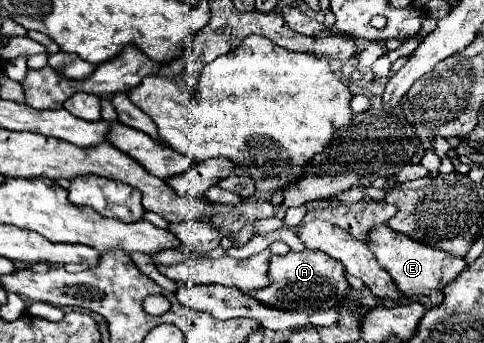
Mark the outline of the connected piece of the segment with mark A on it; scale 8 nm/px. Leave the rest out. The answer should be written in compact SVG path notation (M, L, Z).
M304 250L304 252L290 252L286 256L272 256L270 258L270 286L262 290L254 290L250 296L256 300L286 310L328 310L334 308L346 294L352 290L350 282L346 280L344 266L322 254L320 250Z

